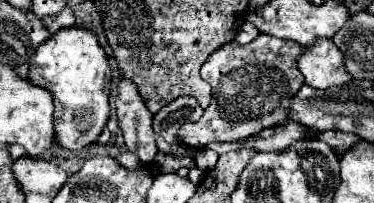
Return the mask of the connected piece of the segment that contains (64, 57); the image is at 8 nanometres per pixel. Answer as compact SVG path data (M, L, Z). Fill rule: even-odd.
M66 27L48 37L30 61L28 81L50 91L54 99L54 139L64 149L84 149L98 141L108 117L110 63L96 35L88 29Z

